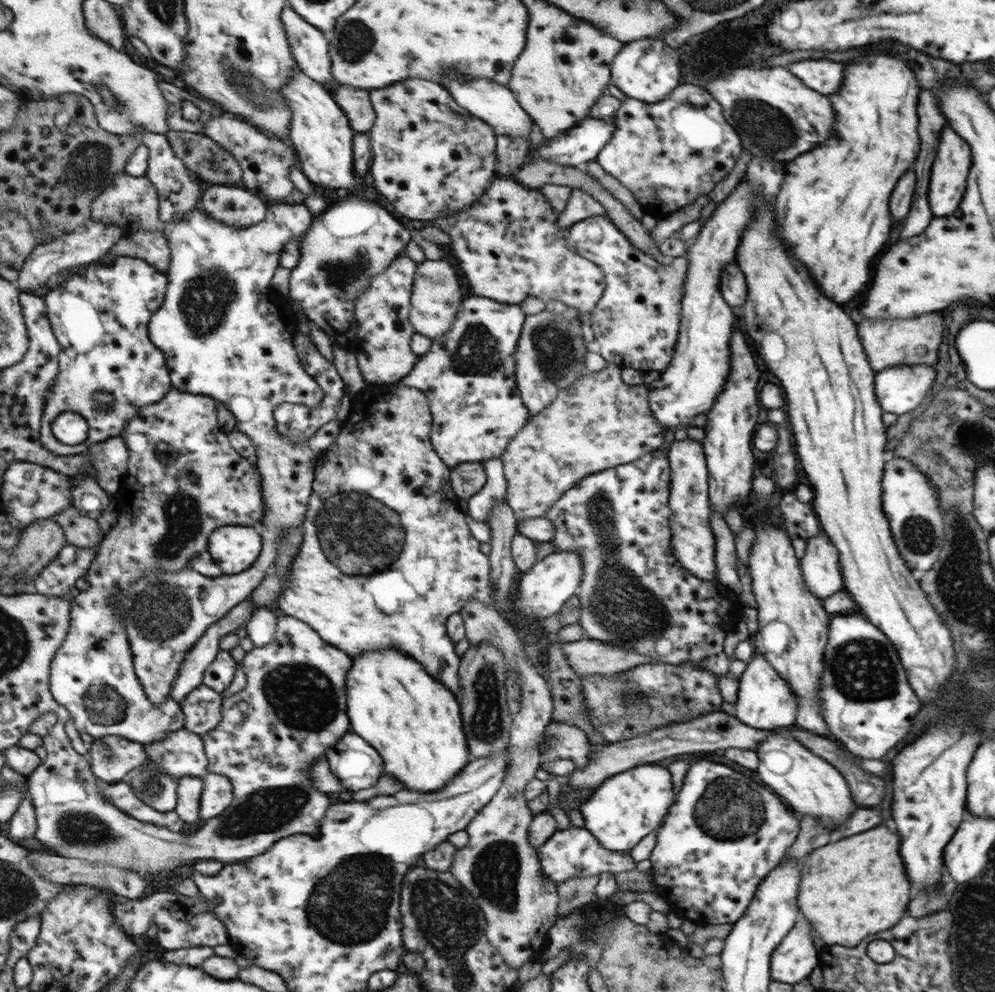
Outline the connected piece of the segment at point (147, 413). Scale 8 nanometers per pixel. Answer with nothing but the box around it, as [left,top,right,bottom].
[52,389,266,745]

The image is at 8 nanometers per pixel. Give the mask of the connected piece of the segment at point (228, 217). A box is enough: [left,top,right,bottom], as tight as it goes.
[203,184,270,229]

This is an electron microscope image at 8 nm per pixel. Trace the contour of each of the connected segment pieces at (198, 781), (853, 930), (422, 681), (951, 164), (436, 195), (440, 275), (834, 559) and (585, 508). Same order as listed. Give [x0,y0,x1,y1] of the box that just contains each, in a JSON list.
[[176,777,205,830],[802,826,910,947],[349,650,470,793],[927,124,973,217],[369,78,497,224],[409,256,462,340],[800,530,844,598],[545,451,741,676]]

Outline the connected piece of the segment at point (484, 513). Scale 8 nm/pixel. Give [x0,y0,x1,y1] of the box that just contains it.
[463,457,507,523]

